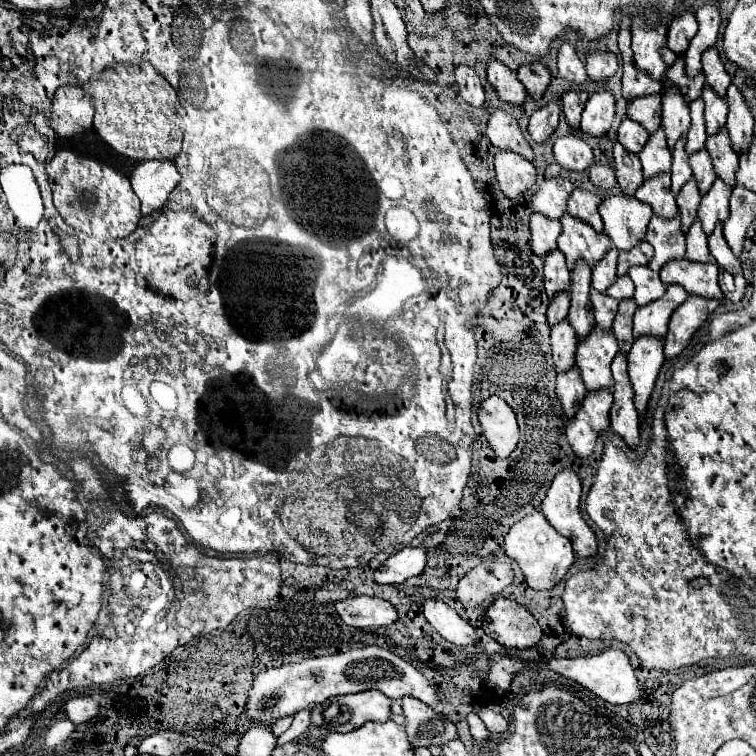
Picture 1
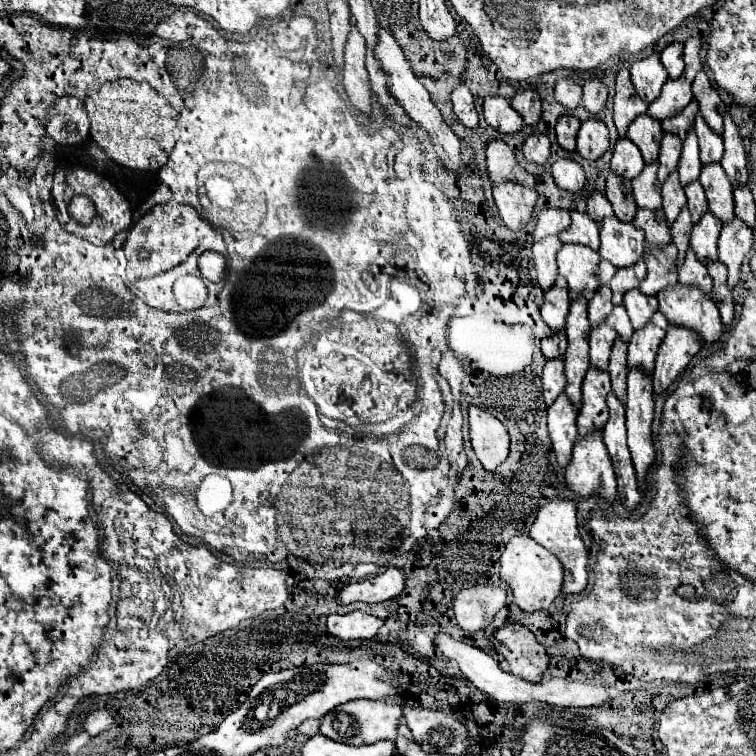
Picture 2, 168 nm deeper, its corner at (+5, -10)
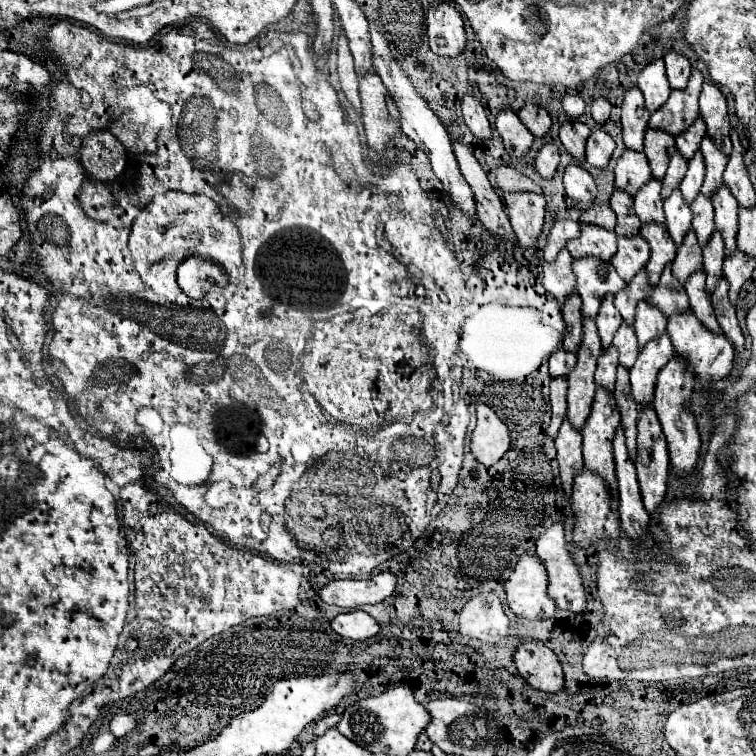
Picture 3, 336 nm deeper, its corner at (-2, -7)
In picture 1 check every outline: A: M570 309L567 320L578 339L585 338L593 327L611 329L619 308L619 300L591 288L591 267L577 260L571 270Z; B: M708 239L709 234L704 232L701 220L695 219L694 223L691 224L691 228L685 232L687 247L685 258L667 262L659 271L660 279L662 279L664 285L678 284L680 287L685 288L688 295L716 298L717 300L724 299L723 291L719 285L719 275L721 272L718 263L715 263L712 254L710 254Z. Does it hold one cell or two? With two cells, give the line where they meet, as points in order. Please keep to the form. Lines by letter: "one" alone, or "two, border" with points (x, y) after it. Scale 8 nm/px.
A: two, border (591, 288), (589, 300), (592, 306), (592, 318), (595, 326)
B: two, border (685, 257), (692, 261), (714, 263)

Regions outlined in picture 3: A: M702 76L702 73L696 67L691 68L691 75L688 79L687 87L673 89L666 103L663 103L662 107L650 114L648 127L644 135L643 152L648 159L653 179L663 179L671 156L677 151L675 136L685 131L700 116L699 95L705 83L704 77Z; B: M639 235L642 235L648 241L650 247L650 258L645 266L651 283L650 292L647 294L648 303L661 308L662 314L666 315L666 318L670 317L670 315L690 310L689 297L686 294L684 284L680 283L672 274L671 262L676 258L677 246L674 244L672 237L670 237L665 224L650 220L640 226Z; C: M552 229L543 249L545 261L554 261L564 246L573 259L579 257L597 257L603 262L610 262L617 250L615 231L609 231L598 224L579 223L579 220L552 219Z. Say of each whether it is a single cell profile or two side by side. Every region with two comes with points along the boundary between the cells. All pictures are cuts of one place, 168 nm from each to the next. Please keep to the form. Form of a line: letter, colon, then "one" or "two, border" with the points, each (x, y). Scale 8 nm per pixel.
A: two, border (648, 127), (668, 131), (674, 136)
B: two, border (670, 263), (668, 262), (663, 267), (658, 281), (651, 286)
C: two, border (579, 223), (578, 235), (564, 245)

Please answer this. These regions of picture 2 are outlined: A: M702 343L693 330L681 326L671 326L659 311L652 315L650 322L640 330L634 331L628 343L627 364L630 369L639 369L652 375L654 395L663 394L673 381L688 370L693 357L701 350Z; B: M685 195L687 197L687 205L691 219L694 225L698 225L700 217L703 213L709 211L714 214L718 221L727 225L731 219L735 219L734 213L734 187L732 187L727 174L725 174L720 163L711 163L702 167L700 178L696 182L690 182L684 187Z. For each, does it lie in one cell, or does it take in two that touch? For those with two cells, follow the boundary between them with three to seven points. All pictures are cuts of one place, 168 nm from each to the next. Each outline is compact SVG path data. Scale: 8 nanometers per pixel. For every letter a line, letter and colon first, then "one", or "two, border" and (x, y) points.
A: two, border (669, 324), (662, 341), (658, 345), (651, 371), (652, 374)
B: two, border (698, 179), (706, 198), (708, 210)

